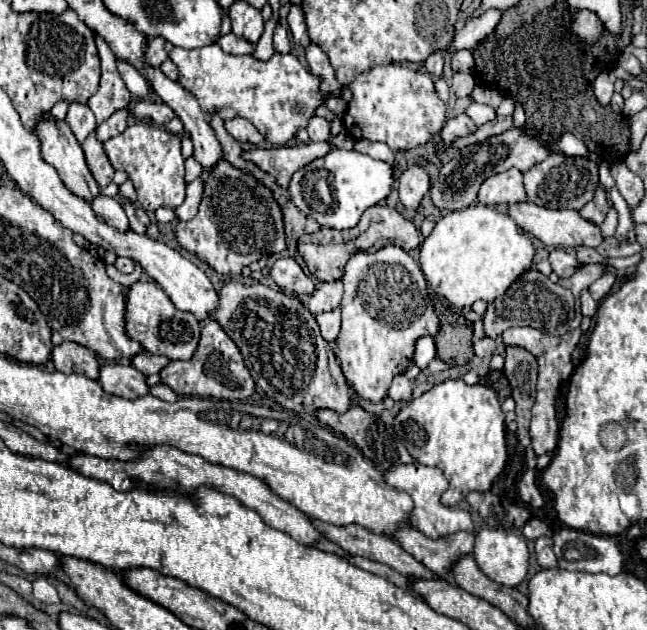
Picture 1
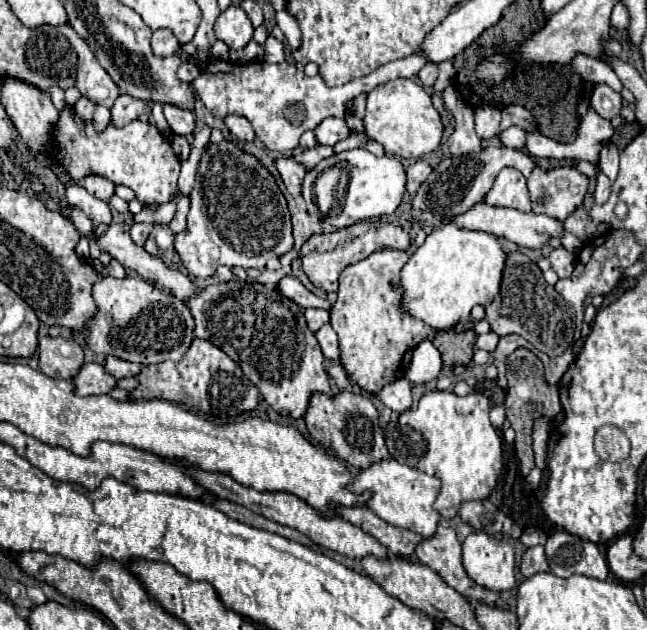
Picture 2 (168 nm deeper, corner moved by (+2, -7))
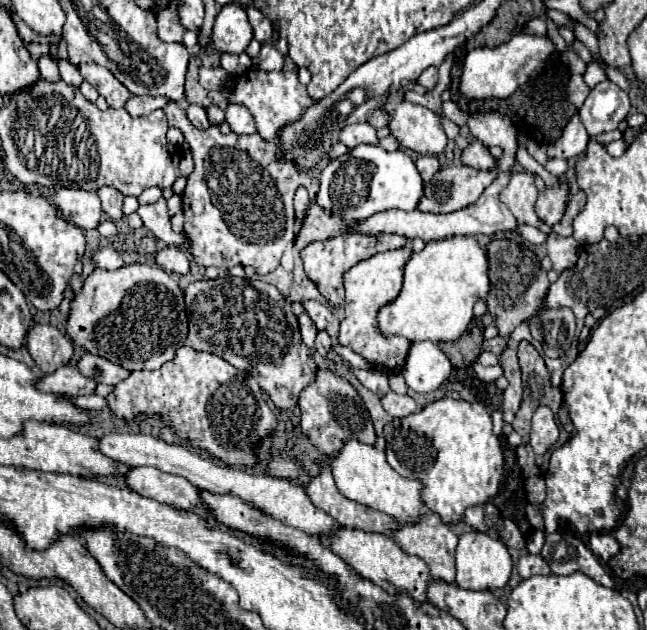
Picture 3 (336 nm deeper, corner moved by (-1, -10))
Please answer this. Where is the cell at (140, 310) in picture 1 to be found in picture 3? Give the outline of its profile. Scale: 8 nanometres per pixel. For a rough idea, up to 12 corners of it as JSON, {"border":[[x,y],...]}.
{"border":[[160,266],[94,270],[68,338],[126,370],[156,370],[188,336]]}

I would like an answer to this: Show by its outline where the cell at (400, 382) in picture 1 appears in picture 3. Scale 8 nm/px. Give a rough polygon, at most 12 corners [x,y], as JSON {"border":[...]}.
{"border":[[392,390],[382,398],[382,406],[392,418],[416,412],[410,396]]}

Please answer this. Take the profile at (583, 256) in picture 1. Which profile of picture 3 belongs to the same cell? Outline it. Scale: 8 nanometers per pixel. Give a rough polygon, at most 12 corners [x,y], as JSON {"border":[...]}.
{"border":[[519,224],[516,231],[535,245],[544,243],[548,236],[537,228]]}

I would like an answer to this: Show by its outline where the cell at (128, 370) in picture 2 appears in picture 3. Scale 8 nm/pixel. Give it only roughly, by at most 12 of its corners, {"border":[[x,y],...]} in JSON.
{"border":[[84,354],[78,364],[80,374],[118,384],[130,372],[110,360]]}

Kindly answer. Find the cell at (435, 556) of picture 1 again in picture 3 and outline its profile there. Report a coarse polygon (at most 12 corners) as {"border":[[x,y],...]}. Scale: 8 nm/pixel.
{"border":[[326,460],[304,486],[316,508],[338,524],[390,534],[392,516],[352,502],[334,484]]}

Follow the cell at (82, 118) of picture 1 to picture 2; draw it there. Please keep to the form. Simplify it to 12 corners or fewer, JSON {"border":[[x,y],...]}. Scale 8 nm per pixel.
{"border":[[81,97],[73,111],[83,123],[93,117],[93,103]]}

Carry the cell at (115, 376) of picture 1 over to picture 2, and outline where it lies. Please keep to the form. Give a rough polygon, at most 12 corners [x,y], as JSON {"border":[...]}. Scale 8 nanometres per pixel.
{"border":[[85,363],[73,383],[77,395],[103,395],[117,379],[99,363]]}

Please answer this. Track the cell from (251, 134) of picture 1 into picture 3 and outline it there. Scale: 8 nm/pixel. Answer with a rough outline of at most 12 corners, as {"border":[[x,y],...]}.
{"border":[[228,104],[226,122],[236,134],[254,134],[254,118],[242,104]]}

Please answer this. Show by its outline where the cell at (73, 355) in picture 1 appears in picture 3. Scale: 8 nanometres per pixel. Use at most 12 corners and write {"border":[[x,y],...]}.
{"border":[[32,324],[26,348],[44,374],[72,358],[72,342],[52,324]]}

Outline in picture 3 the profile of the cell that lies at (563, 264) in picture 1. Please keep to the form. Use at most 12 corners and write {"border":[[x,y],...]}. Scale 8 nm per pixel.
{"border":[[548,234],[548,256],[556,272],[578,260],[578,242]]}

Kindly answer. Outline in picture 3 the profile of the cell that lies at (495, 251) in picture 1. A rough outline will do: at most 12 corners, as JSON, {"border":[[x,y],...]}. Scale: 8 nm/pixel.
{"border":[[472,236],[412,254],[376,330],[458,340],[490,290]]}

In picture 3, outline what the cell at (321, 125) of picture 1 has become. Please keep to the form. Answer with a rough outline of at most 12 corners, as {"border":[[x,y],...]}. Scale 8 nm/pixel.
{"border":[[368,122],[344,126],[340,142],[348,150],[358,144],[378,144]]}

